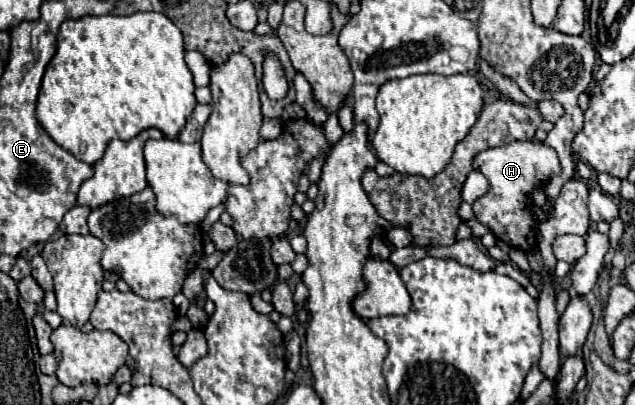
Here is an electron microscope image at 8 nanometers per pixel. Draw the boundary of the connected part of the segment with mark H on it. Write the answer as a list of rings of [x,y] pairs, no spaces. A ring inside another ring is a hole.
[[[513,141],[495,149],[485,149],[473,159],[473,169],[481,171],[489,181],[489,191],[473,203],[475,219],[491,229],[491,233],[521,251],[531,251],[537,241],[535,227],[539,221],[533,215],[533,191],[543,187],[551,177],[559,175],[561,163],[551,147],[541,141]]]

